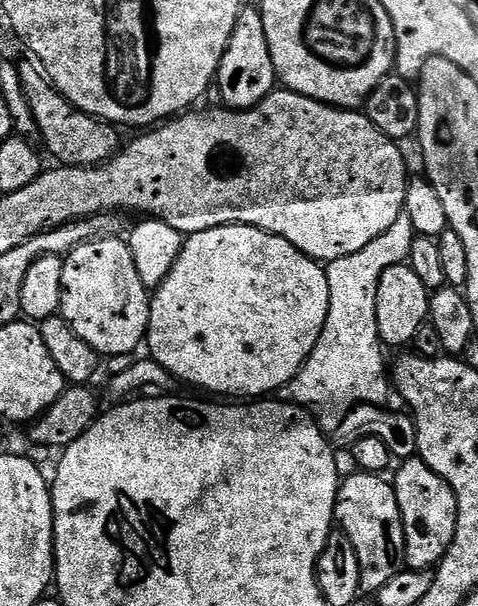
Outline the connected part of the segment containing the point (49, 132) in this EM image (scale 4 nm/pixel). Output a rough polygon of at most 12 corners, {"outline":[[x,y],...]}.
{"outline":[[33,57],[17,60],[42,143],[68,167],[120,150],[111,124],[73,107]]}

